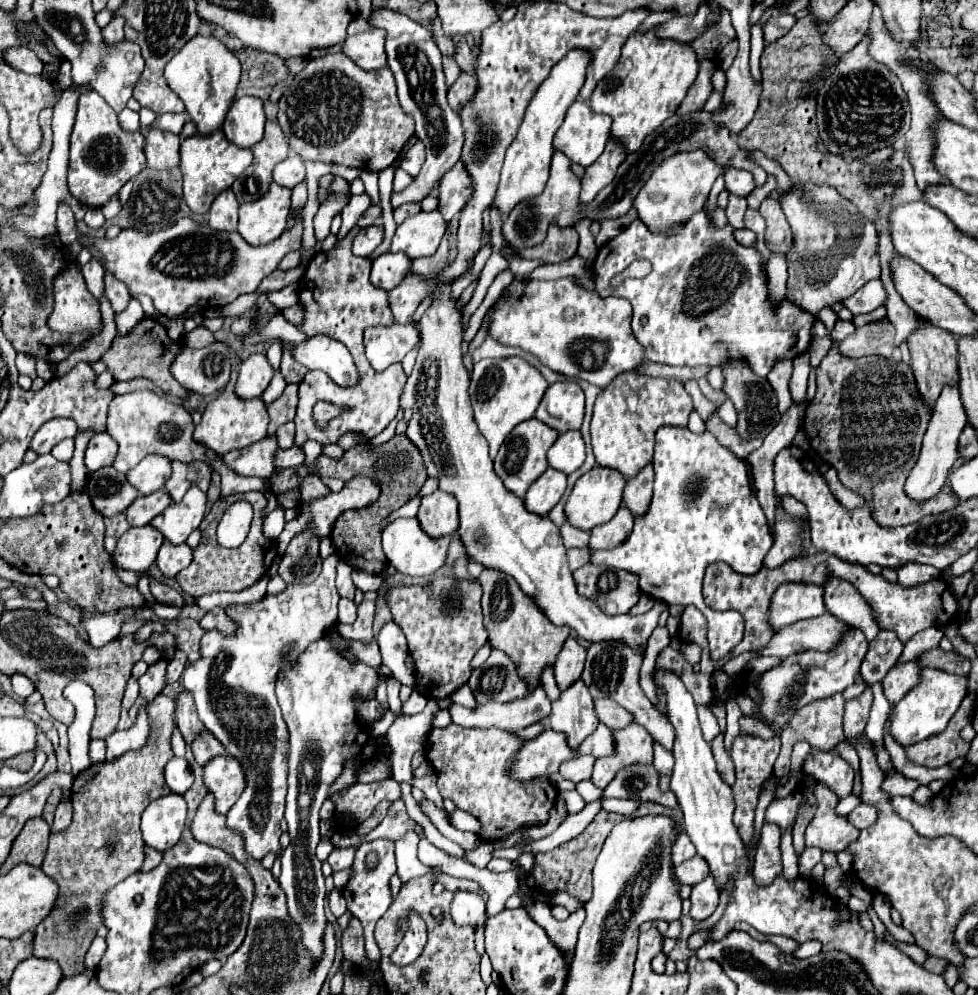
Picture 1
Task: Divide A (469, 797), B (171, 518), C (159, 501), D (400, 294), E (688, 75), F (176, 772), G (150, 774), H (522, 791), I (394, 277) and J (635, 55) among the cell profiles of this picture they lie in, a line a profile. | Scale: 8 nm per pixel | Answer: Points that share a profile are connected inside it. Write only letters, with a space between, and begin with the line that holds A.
A H
B
C
D
E J
F
G
I

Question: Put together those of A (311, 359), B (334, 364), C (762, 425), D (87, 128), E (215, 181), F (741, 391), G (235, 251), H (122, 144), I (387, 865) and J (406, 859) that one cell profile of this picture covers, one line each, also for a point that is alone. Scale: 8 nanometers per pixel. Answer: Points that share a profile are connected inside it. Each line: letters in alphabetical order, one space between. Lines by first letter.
A B
C F
D H
E
G
I
J

